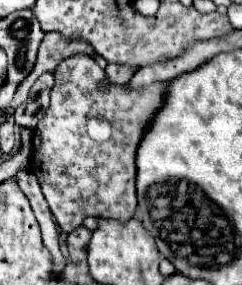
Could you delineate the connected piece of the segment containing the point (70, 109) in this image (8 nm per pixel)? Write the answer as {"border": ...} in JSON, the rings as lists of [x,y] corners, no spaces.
{"border":[[[72,55],[64,59],[54,71],[54,87],[50,95],[50,107],[34,129],[30,173],[38,177],[42,193],[50,205],[50,211],[62,231],[72,233],[82,225],[86,217],[110,217],[128,221],[136,211],[136,147],[140,143],[144,127],[150,123],[154,111],[162,105],[162,93],[166,83],[152,83],[140,91],[132,91],[124,85],[102,85],[106,81],[98,63],[84,55]]]}

